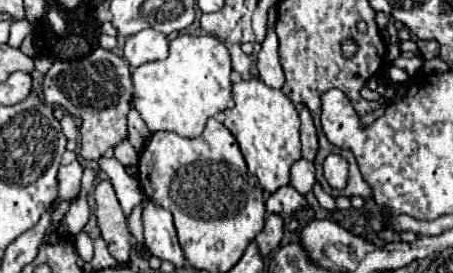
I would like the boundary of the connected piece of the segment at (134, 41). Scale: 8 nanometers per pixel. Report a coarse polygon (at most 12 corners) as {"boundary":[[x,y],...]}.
{"boundary":[[155,30],[127,38],[125,60],[137,68],[169,56],[169,38]]}

